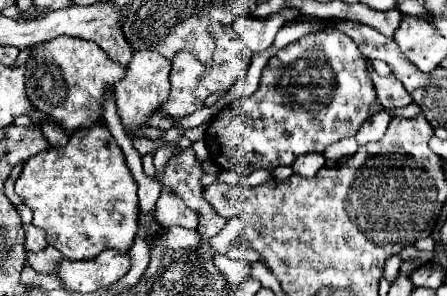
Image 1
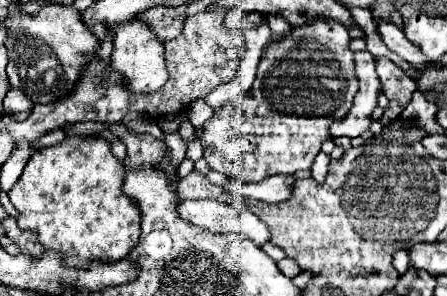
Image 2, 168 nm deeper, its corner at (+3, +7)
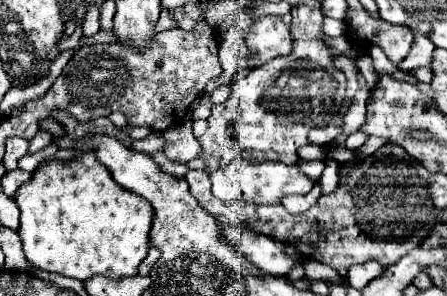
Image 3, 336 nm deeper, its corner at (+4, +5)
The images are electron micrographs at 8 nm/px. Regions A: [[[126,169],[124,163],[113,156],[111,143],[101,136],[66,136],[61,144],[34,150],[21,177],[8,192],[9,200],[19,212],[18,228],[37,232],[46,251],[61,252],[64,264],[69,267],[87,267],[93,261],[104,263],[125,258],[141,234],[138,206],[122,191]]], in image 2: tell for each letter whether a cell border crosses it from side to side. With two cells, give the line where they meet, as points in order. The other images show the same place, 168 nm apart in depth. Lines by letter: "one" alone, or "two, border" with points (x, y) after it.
A: one

